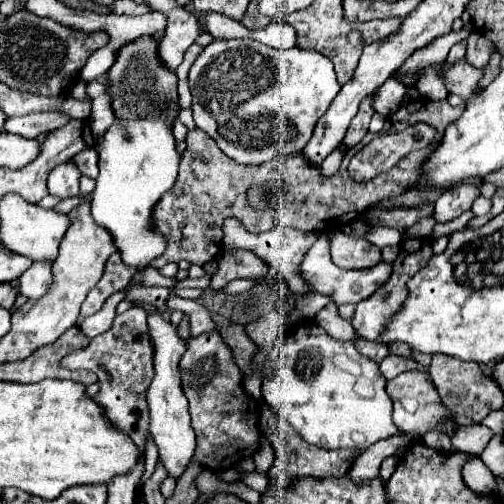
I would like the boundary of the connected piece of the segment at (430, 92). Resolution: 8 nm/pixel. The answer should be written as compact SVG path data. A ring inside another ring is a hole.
M432 64L424 68L415 87L420 96L434 101L444 101L448 97L448 91L444 89L444 82L439 72L440 64Z

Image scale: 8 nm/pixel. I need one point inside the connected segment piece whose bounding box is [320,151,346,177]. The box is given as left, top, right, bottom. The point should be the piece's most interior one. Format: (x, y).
(330, 166)

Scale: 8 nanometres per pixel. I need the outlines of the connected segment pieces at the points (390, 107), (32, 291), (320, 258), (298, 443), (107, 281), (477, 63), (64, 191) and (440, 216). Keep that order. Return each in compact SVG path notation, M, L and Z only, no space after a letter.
M386 81L376 93L374 93L374 109L380 115L390 115L394 111L398 111L398 103L402 101L406 89L402 89L402 85L398 85L398 81Z
M34 261L18 279L20 293L28 299L42 297L52 283L52 263L50 261Z
M320 233L316 243L308 249L308 253L300 265L300 271L302 271L302 277L306 279L306 283L312 287L312 291L332 297L334 303L354 303L356 305L358 301L368 299L378 287L382 287L388 281L388 277L392 273L392 263L380 261L378 265L374 265L370 269L362 269L362 271L338 269L330 261L330 237L328 237L328 233Z
M284 421L276 425L276 431L270 437L270 445L274 449L274 465L268 471L268 479L274 485L280 487L288 487L294 477L314 477L314 479L326 479L326 477L344 477L350 471L350 465L354 463L354 459L358 457L358 453L350 453L348 449L336 449L336 451L328 451L328 449L316 449L314 445L302 441L302 437L298 437L298 433L294 433L294 429L290 429L290 425L286 425Z
M114 253L108 263L106 263L106 271L102 275L102 279L98 281L98 285L88 293L88 297L84 299L82 303L82 309L80 309L80 315L78 315L78 323L80 325L88 315L94 315L100 311L102 303L116 291L124 289L128 285L128 281L132 279L134 275L134 267L128 267L124 265L122 257L118 253Z
M474 31L470 37L468 37L468 55L466 59L474 65L474 67L480 67L484 69L490 55L494 51L494 43L490 39L486 39L482 33Z
M62 163L58 165L58 169L54 169L48 177L48 191L50 195L58 197L58 199L68 199L68 197L76 197L78 191L78 179L80 173L78 169L74 169L74 165Z
M460 185L458 189L450 189L442 193L436 203L434 203L434 221L436 223L446 223L456 217L460 217L464 211L470 209L472 201L480 197L476 185Z

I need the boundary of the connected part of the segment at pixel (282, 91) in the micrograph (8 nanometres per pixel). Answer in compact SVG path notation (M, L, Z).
M216 39L204 47L190 69L190 93L196 127L208 133L218 143L220 151L240 165L262 165L278 155L300 153L338 91L340 85L336 81L334 65L322 53L298 47L272 49L252 39Z

